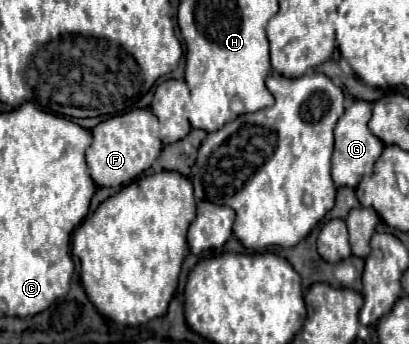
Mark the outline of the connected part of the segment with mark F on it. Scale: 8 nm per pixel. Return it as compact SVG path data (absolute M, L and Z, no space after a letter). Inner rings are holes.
M133 109L129 113L105 119L91 129L93 145L87 149L87 165L91 169L93 181L99 187L119 187L131 183L143 171L147 171L161 151L161 141L151 131L151 127L157 123L159 121L151 109Z

